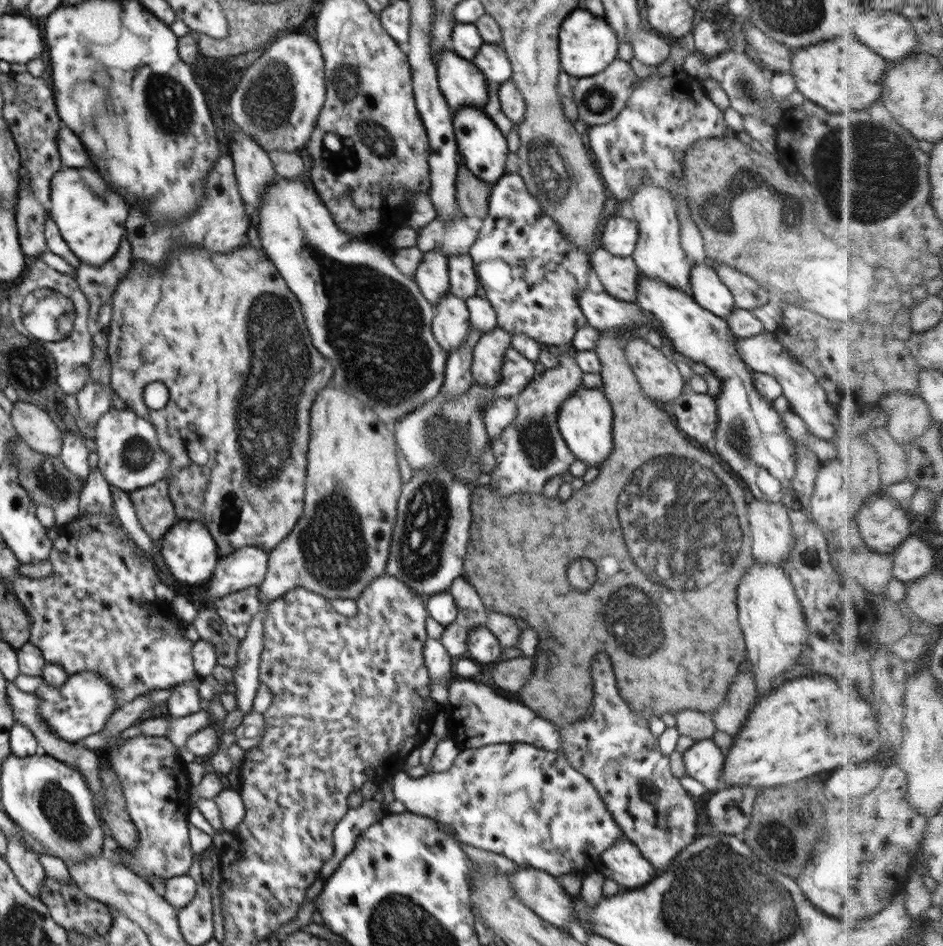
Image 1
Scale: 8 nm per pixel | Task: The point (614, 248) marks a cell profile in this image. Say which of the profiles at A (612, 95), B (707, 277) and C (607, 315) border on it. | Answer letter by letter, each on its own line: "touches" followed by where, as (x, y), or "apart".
A: apart
B: apart
C: apart

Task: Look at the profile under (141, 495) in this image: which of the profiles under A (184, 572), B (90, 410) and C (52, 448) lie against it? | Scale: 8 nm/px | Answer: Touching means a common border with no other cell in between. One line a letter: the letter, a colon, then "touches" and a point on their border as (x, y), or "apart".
A: touches (166, 531)
B: apart
C: apart

